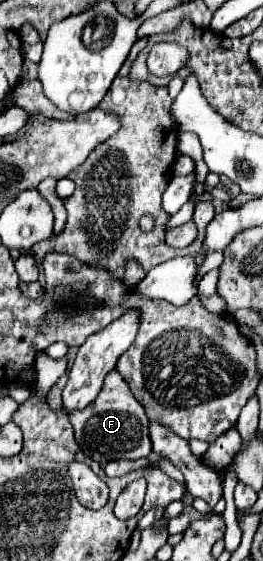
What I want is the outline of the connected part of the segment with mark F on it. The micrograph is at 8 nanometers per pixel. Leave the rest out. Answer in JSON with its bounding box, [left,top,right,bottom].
[68,370,152,464]

